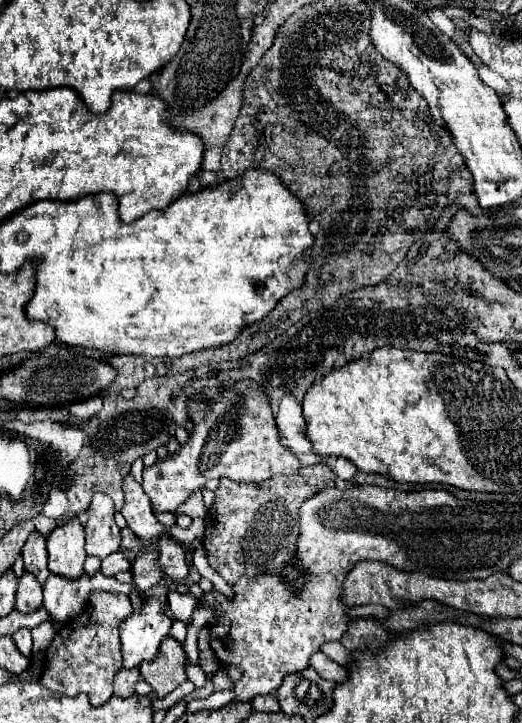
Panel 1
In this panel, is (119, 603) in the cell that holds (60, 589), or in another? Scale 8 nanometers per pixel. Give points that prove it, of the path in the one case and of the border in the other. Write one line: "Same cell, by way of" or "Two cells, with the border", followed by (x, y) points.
Two cells, with the border (62, 625), (68, 624), (74, 617), (77, 617), (86, 610), (91, 592), (100, 590), (129, 595)

